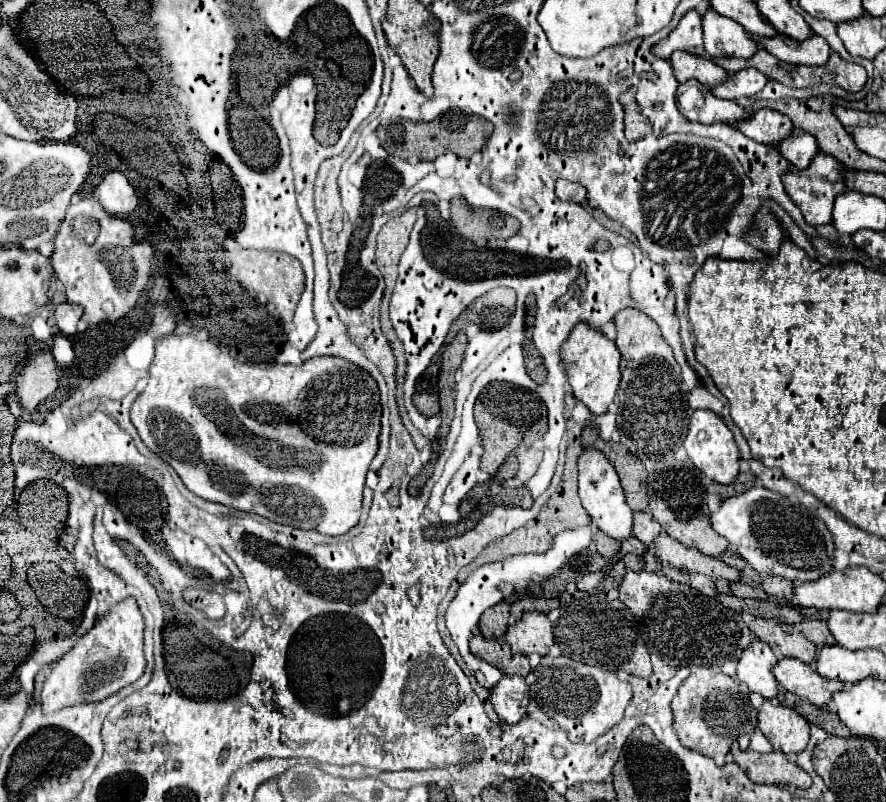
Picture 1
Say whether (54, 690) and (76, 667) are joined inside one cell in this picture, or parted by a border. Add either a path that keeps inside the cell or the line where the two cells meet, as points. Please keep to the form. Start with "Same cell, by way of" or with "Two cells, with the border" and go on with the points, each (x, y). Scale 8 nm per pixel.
Same cell, by way of (57, 680)

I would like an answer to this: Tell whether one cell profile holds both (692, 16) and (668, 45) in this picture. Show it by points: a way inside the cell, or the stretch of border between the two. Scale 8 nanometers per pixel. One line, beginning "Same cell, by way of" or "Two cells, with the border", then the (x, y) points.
Same cell, by way of (685, 31), (681, 42)

